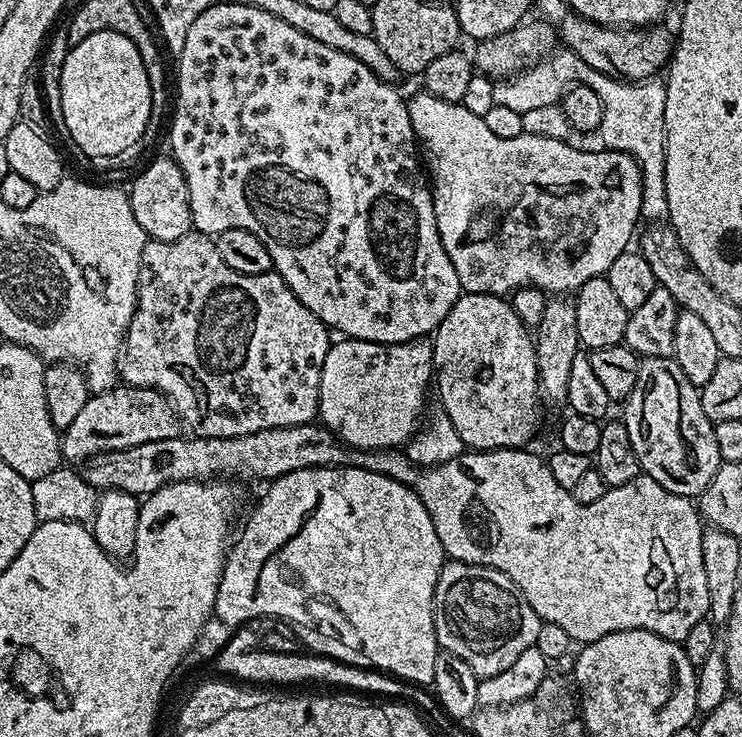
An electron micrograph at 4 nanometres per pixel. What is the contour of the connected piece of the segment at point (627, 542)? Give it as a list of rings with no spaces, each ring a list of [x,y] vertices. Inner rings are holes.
[[[320,422],[299,424],[293,428],[258,430],[258,434],[246,434],[238,438],[192,436],[187,438],[188,440],[183,440],[182,436],[177,434],[158,442],[142,442],[142,446],[130,446],[126,450],[114,450],[113,452],[103,452],[97,456],[90,456],[82,464],[84,480],[90,487],[97,490],[113,488],[114,490],[128,492],[137,498],[147,498],[152,493],[157,492],[163,484],[172,485],[174,482],[182,482],[183,480],[236,478],[232,476],[241,476],[242,479],[248,480],[253,476],[256,480],[271,482],[278,479],[279,476],[285,476],[294,470],[302,470],[303,468],[327,468],[329,466],[365,468],[371,472],[386,474],[403,484],[414,485],[414,491],[419,496],[422,506],[426,506],[426,510],[430,514],[430,522],[434,522],[434,530],[438,530],[438,542],[442,542],[445,557],[461,560],[467,564],[481,564],[506,574],[506,578],[510,578],[510,582],[514,582],[514,586],[518,586],[518,590],[522,590],[526,602],[530,602],[530,606],[539,614],[541,621],[554,626],[562,626],[562,630],[566,630],[566,634],[570,634],[573,642],[586,645],[598,638],[602,638],[606,634],[621,632],[622,630],[650,630],[667,640],[683,642],[690,630],[700,620],[705,619],[709,615],[710,590],[706,590],[706,569],[702,567],[702,534],[704,533],[705,525],[702,523],[702,517],[697,505],[689,497],[674,494],[670,490],[666,490],[666,486],[658,486],[658,482],[654,482],[654,478],[649,476],[643,474],[635,476],[634,479],[622,486],[609,488],[606,494],[602,494],[602,498],[598,498],[598,502],[583,504],[582,502],[574,502],[569,489],[558,486],[558,481],[555,480],[554,474],[550,474],[550,466],[543,455],[541,457],[535,456],[534,453],[528,452],[532,450],[525,450],[524,448],[465,450],[458,458],[450,458],[450,462],[435,464],[433,468],[418,471],[417,465],[412,463],[407,451],[395,448],[377,448],[375,450],[350,448],[341,441],[339,436],[335,436],[328,427]]]

